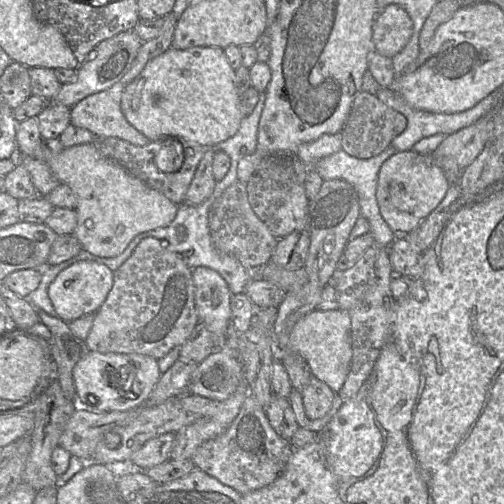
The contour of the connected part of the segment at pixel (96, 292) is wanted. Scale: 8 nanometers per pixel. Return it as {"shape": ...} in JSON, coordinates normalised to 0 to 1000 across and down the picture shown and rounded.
{"shape":[[[181,516],[157,518],[121,538],[95,571],[95,587],[113,623],[129,639],[190,621],[224,567],[224,538],[210,526]]]}

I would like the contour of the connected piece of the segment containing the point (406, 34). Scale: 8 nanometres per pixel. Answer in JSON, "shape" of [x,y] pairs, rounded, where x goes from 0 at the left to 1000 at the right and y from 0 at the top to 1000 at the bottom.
{"shape":[[[772,8],[744,36],[740,95],[756,109],[780,113],[808,89],[817,65],[819,42],[808,22],[790,8]]]}

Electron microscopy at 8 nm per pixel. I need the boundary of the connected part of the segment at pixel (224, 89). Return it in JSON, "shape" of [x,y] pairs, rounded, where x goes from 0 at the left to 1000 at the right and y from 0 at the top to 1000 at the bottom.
{"shape":[[[339,93],[300,117],[246,177],[240,218],[298,280],[341,268],[403,292],[423,292],[466,268],[482,236],[466,139],[435,93]]]}

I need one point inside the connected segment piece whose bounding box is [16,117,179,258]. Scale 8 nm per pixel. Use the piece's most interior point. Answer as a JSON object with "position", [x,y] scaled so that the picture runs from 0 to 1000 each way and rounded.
{"position":[224,409]}

